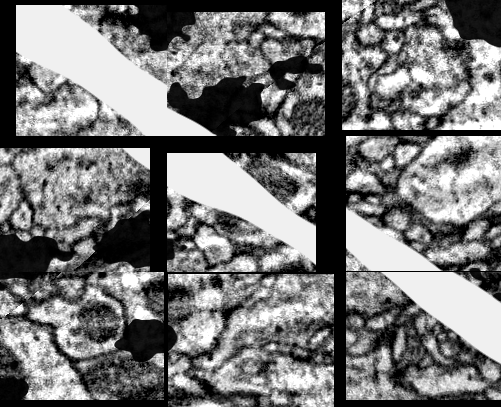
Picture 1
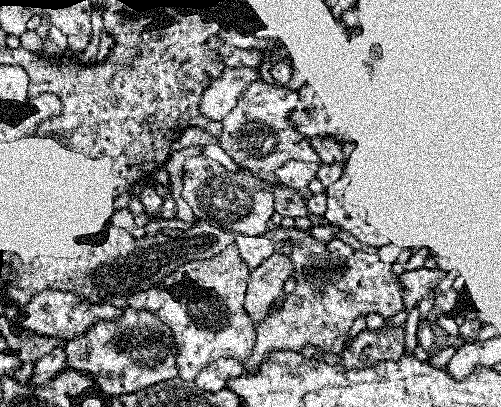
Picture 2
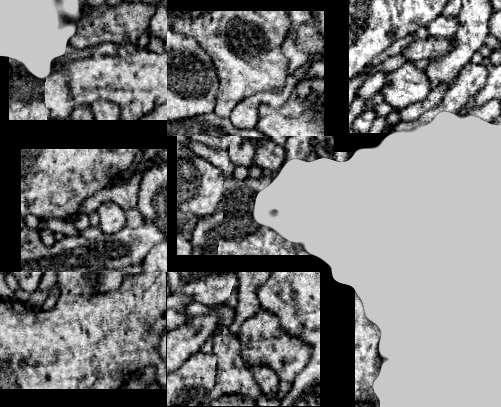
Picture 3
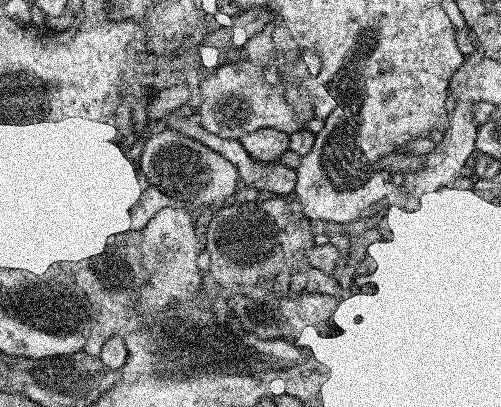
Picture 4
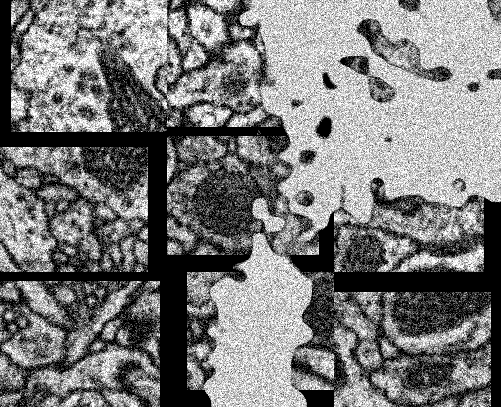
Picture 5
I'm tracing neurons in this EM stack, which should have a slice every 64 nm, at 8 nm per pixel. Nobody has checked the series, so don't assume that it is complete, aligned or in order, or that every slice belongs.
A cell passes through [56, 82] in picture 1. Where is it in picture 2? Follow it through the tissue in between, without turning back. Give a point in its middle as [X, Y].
[11, 83]

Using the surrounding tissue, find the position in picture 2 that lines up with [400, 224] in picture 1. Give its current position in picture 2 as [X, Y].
[337, 246]

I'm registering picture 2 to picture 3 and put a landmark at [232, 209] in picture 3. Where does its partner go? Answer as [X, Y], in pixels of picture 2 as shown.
[324, 260]

